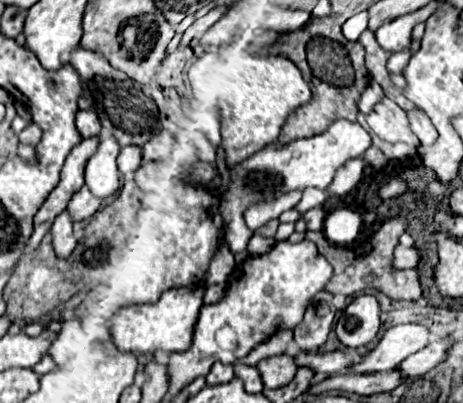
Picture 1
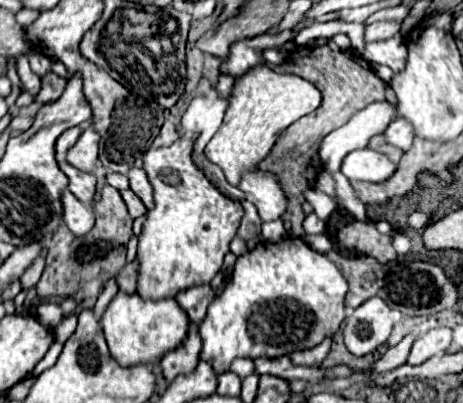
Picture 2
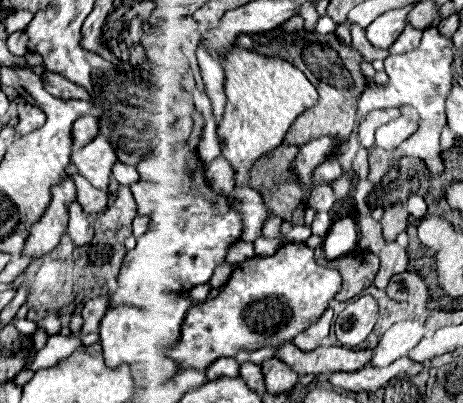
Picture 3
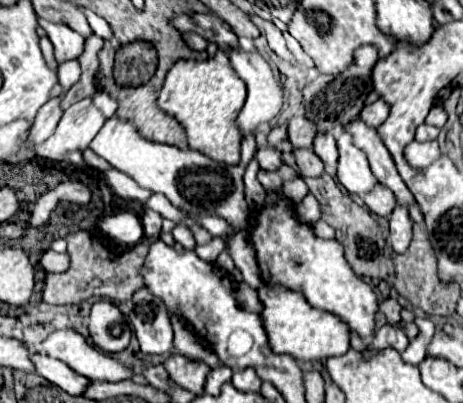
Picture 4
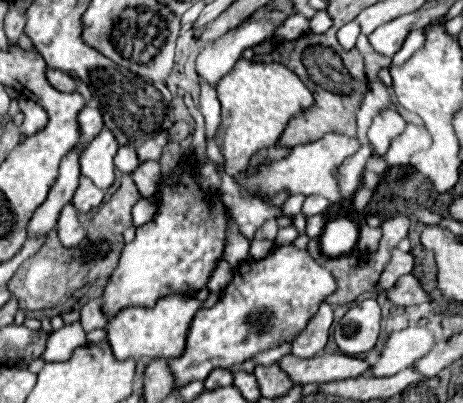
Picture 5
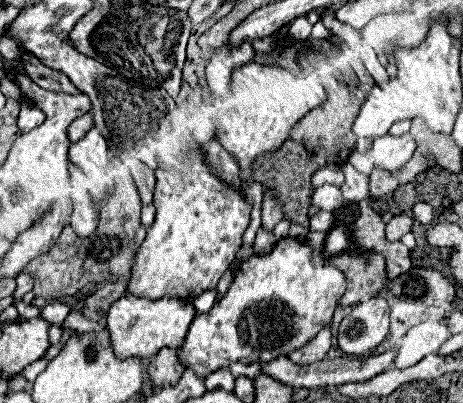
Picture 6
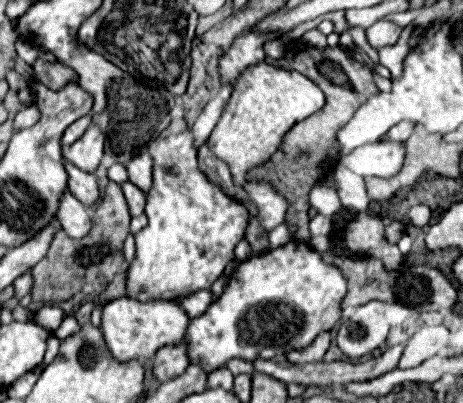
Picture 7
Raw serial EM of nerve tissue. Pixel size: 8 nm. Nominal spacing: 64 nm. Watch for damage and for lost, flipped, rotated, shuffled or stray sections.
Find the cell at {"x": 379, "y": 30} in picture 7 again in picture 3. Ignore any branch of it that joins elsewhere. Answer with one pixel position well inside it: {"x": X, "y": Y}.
{"x": 386, "y": 30}

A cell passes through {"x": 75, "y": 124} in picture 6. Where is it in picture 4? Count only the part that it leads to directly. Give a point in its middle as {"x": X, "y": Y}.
{"x": 373, "y": 115}

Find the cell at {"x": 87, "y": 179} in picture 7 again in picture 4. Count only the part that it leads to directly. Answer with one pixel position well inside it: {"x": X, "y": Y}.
{"x": 380, "y": 200}

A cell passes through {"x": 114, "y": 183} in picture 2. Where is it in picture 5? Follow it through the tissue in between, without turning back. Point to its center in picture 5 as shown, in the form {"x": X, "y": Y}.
{"x": 126, "y": 160}

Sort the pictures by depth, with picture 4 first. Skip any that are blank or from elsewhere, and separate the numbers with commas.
4, 1, 5, 3, 6, 7, 2

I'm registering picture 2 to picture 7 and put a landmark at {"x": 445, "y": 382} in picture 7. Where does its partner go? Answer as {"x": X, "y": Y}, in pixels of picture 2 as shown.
{"x": 448, "y": 380}

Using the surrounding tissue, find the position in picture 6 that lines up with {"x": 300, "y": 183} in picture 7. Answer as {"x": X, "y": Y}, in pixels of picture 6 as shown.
{"x": 308, "y": 179}

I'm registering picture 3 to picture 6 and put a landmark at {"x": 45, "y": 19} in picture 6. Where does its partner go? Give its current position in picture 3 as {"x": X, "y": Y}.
{"x": 58, "y": 21}

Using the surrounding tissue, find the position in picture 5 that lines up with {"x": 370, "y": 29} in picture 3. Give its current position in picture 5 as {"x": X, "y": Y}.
{"x": 373, "y": 34}

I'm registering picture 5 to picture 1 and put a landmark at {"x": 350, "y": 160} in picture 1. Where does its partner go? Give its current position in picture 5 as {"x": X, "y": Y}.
{"x": 347, "y": 166}

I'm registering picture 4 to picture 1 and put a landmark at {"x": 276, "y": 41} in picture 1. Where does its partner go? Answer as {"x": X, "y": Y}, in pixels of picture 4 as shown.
{"x": 188, "y": 47}

